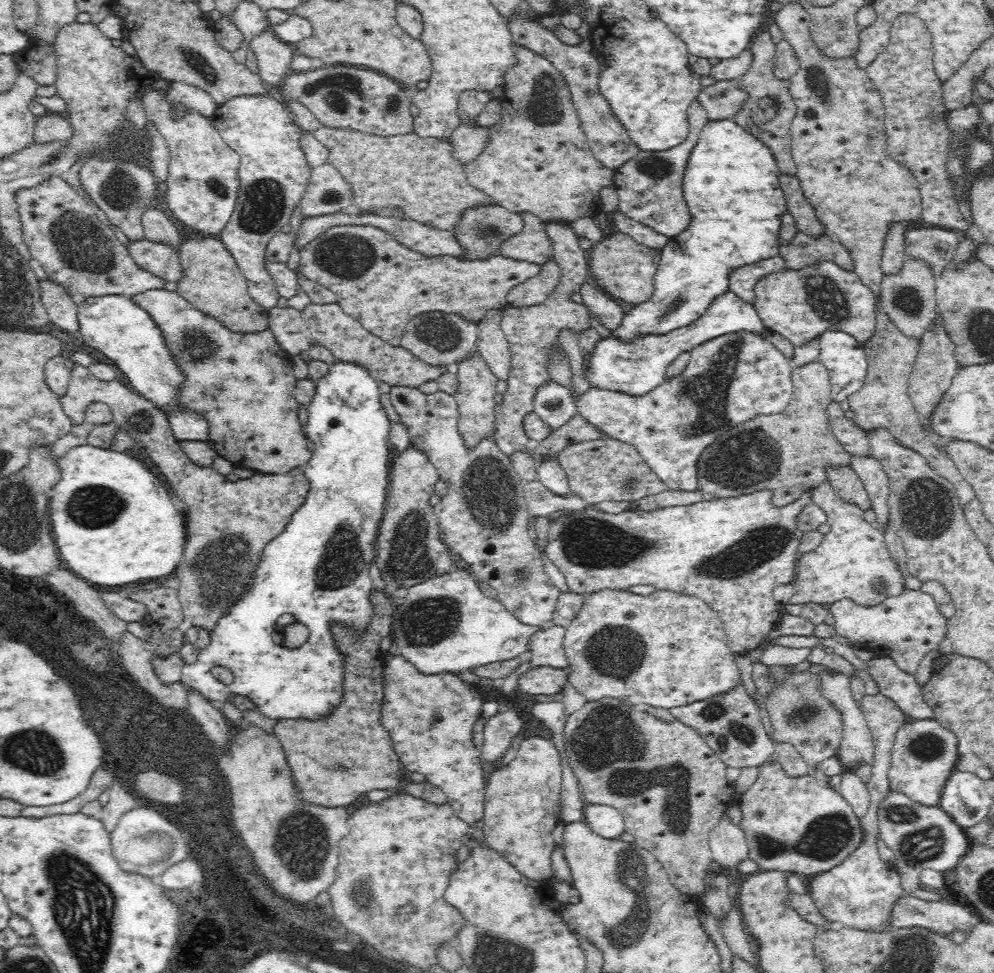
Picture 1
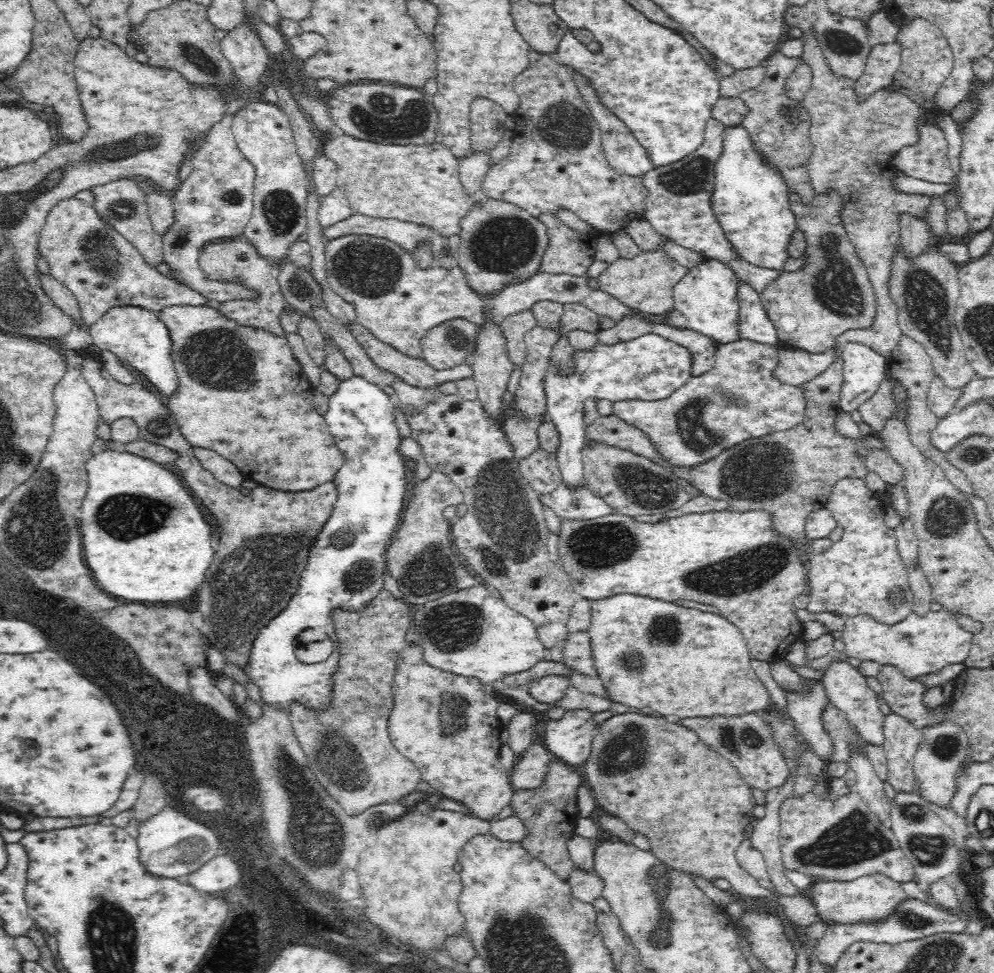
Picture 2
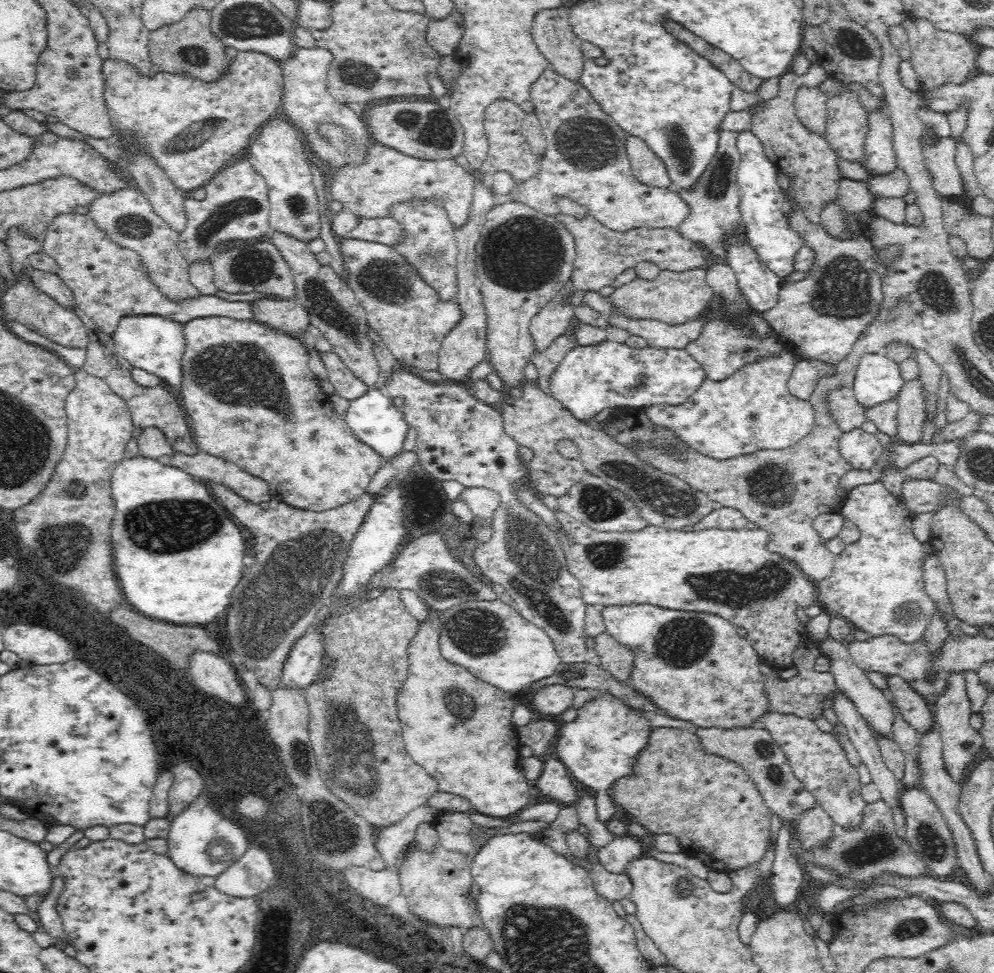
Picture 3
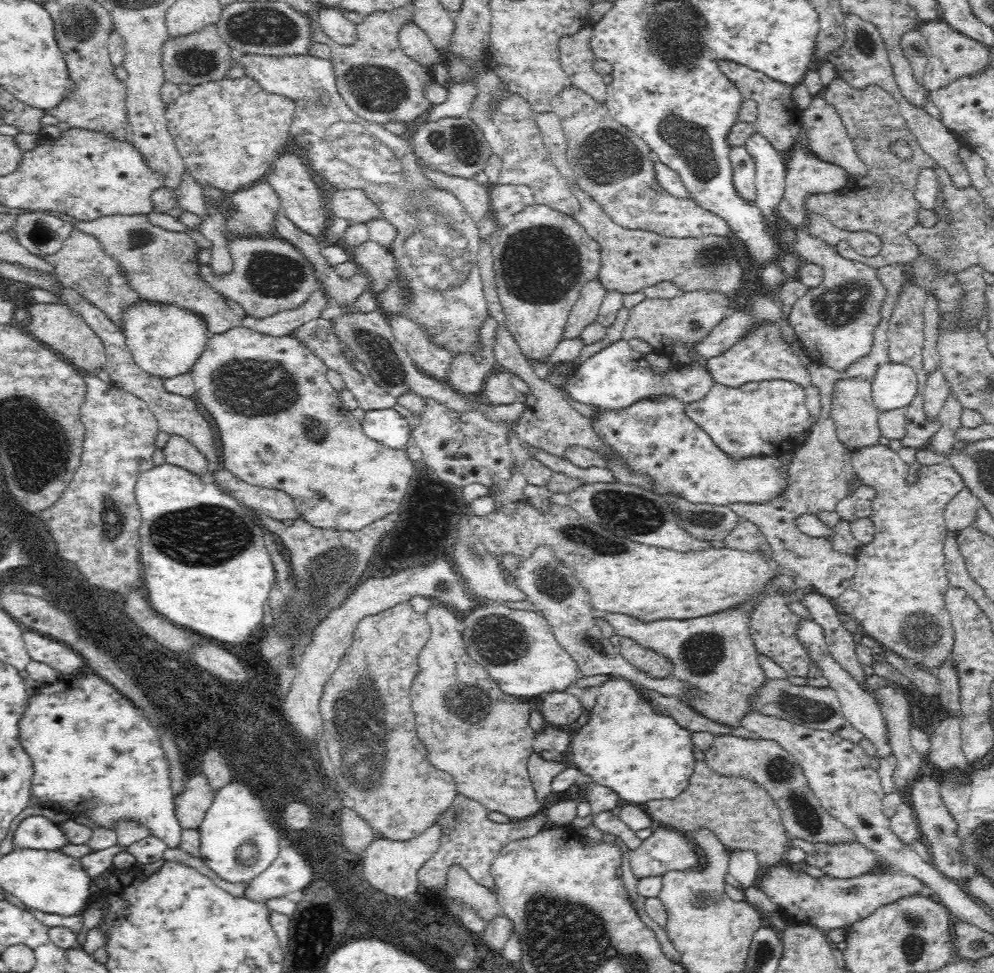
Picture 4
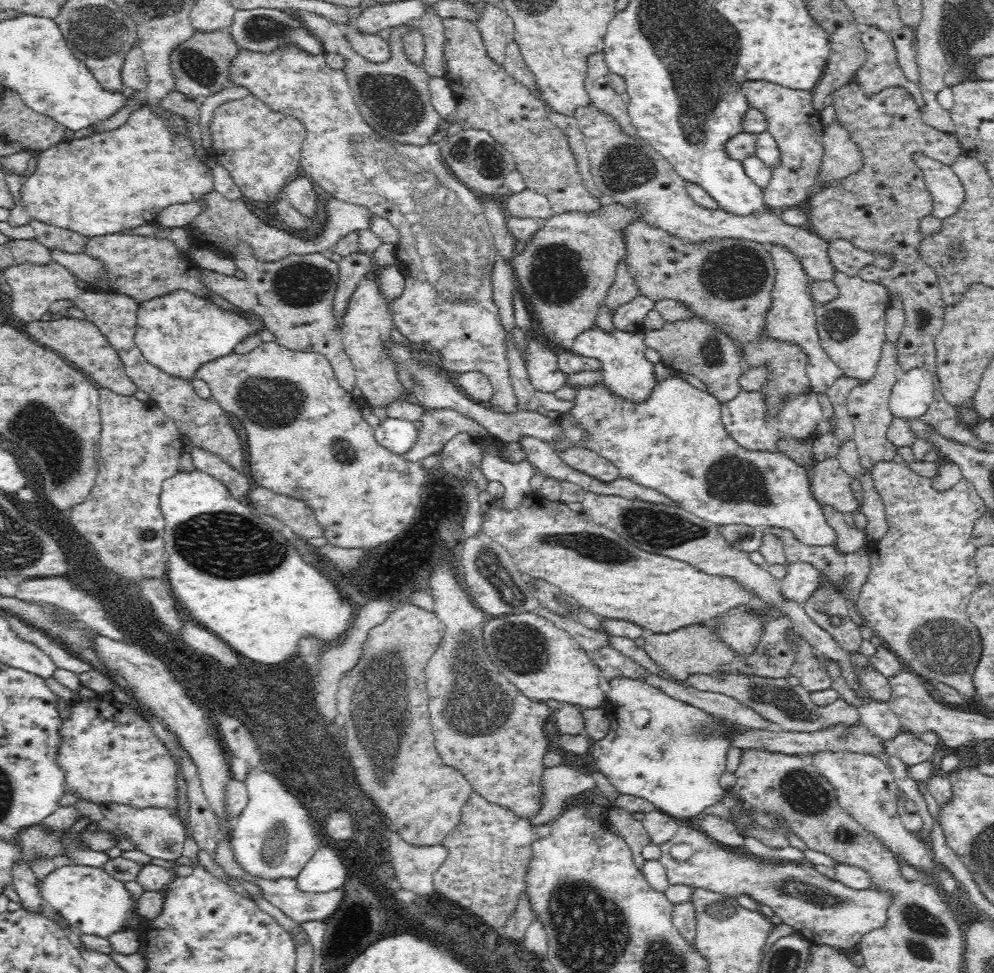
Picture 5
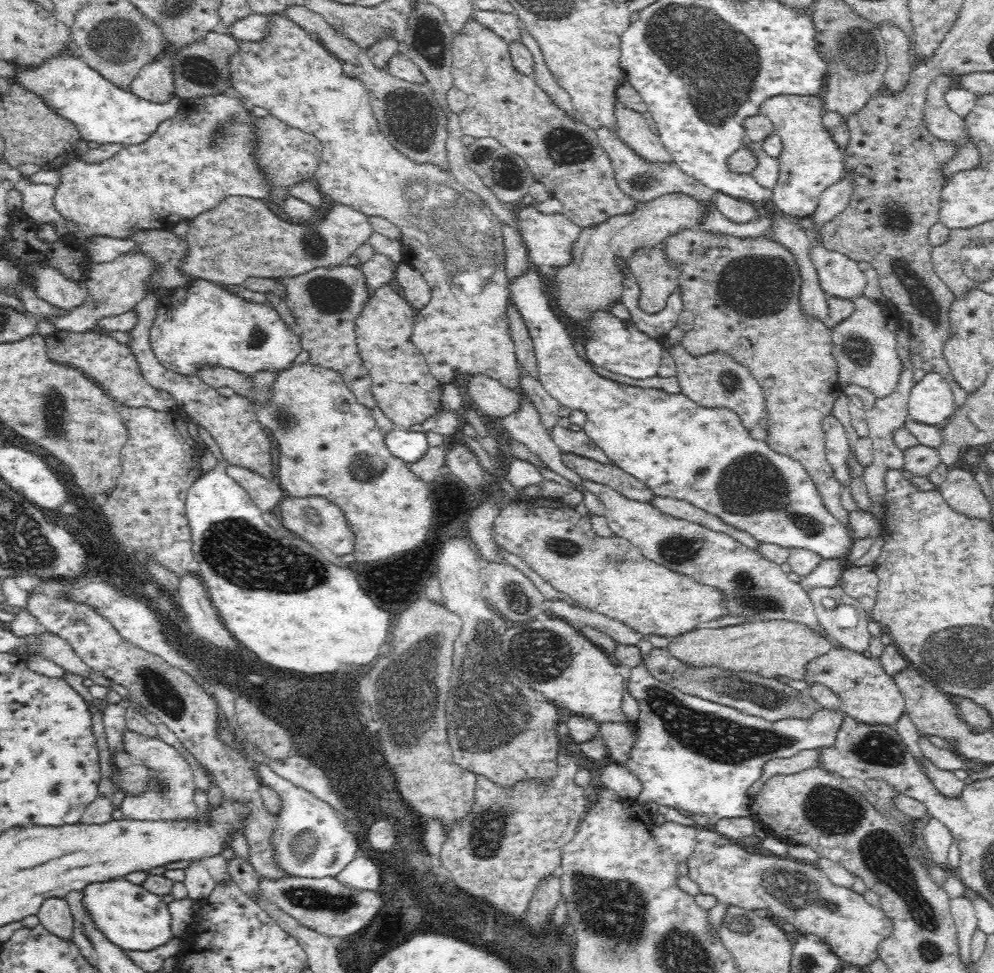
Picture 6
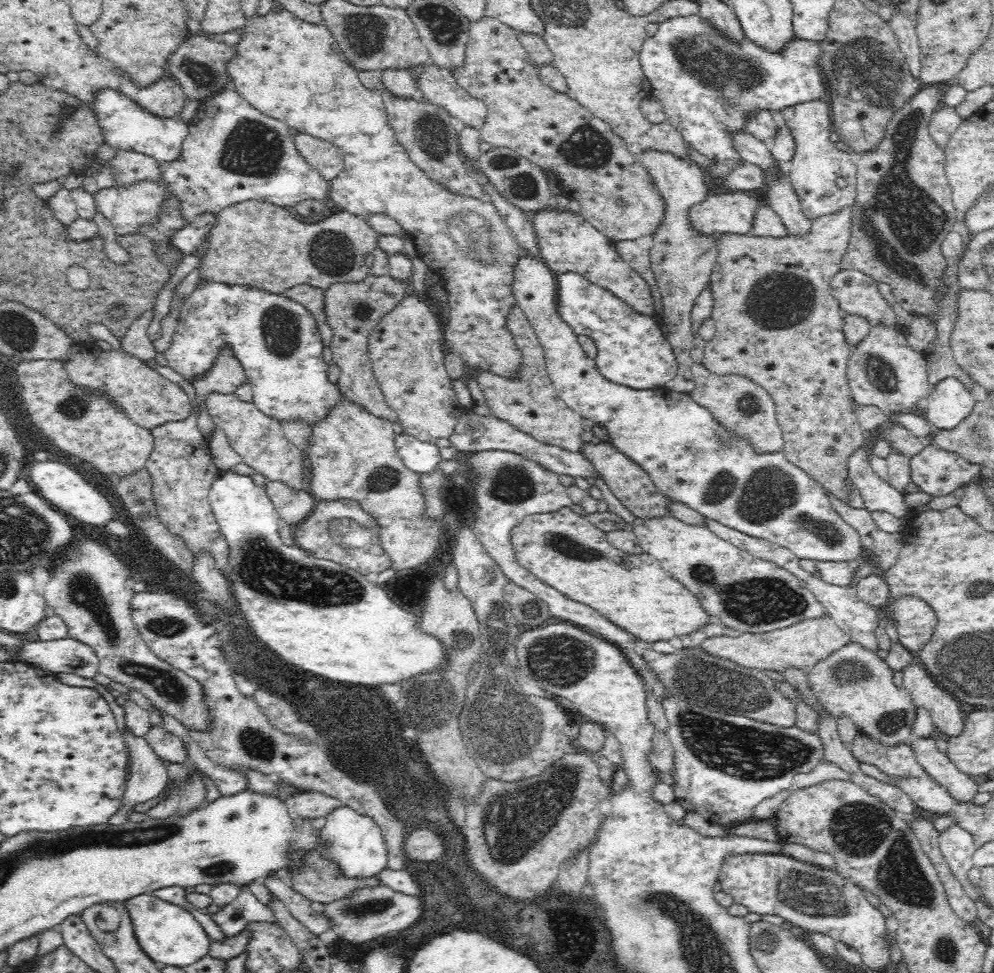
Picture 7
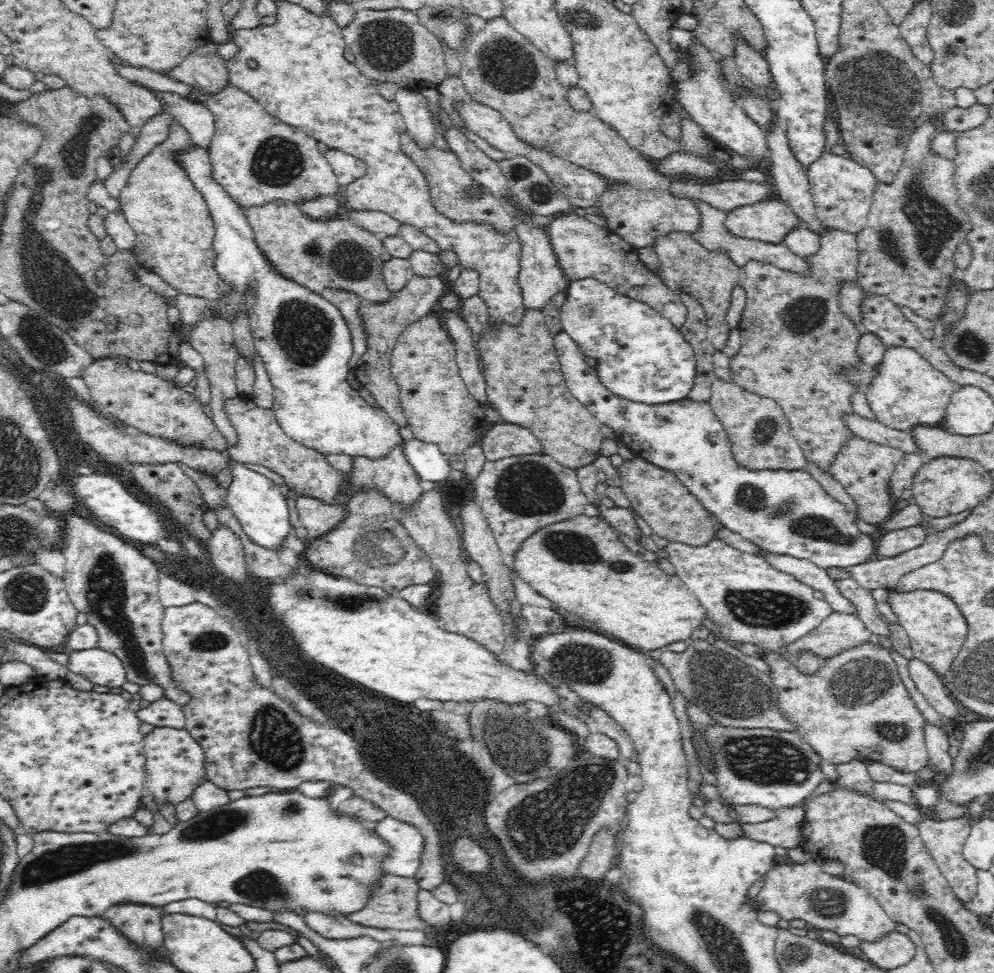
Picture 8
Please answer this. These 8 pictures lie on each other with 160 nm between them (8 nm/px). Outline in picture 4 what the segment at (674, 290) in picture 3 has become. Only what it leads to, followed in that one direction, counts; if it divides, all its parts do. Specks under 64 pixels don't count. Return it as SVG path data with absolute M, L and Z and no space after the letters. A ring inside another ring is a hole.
M682 289L672 298L644 298L628 310L628 320L624 322L620 336L629 340L640 338L648 342L657 353L670 339L680 339L691 345L701 339L718 321L732 311L732 302L718 289Z

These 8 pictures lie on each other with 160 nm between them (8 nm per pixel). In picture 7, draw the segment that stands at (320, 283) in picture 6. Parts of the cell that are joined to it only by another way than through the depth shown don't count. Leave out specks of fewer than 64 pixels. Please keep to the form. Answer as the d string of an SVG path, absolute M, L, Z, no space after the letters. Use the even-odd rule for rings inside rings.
M365 274L357 281L334 281L321 289L324 311L324 325L329 330L323 340L326 341L324 354L330 356L338 366L336 376L337 388L340 388L350 399L360 403L368 412L380 418L395 422L396 413L384 402L375 374L370 368L370 360L366 356L366 336L368 330L376 326L376 322L388 314L392 307L406 293L412 292L407 281L392 280L388 275Z

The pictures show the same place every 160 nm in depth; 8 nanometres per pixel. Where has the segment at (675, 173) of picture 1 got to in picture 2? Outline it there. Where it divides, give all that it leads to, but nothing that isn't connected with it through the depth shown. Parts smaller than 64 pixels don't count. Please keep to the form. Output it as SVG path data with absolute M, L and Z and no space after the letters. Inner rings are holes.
M716 118L706 119L701 143L687 155L668 164L653 165L642 176L640 183L644 189L642 197L642 217L662 238L672 240L675 244L700 253L706 258L719 258L728 263L732 273L741 282L745 282L754 292L761 293L771 280L778 278L783 271L768 267L756 267L755 264L742 261L734 255L732 247L721 234L712 211L710 211L711 186L704 181L710 174L711 164L721 153L721 134L726 126Z

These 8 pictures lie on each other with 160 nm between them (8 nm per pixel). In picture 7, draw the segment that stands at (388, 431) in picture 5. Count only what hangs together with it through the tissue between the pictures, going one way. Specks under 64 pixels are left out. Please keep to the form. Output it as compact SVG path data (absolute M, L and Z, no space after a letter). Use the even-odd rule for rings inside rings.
M404 432L396 435L394 442L403 465L418 474L431 471L443 460L434 442L414 438Z

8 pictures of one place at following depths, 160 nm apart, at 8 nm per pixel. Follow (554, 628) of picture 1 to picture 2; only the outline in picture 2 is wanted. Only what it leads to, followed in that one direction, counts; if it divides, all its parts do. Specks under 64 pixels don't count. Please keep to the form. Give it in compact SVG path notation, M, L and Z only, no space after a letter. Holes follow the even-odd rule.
M582 631L569 632L562 639L560 647L560 665L570 669L572 674L579 673L580 675L596 675L594 667L592 667L592 659L589 652L589 638Z

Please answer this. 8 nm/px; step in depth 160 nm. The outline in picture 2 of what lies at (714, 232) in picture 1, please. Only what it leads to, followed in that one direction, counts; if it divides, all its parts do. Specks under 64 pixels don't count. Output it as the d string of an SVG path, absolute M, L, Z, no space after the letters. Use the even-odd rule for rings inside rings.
M740 124L727 126L721 134L721 153L710 166L710 174L704 180L710 186L710 211L716 219L721 234L732 247L734 255L742 261L755 264L756 267L783 269L788 256L788 242L796 230L796 219L789 204L790 189L780 175L778 167L772 166L756 146L748 131ZM706 257L705 259L700 259L693 267L685 267L685 273L670 286L672 308L668 310L668 314L654 317L654 320L669 328L693 330L698 332L698 334L704 334L704 336L716 340L716 342L732 342L742 339L737 334L734 334L736 326L735 302L737 301L735 294L739 282L737 276L732 273L728 263L724 263L722 259Z

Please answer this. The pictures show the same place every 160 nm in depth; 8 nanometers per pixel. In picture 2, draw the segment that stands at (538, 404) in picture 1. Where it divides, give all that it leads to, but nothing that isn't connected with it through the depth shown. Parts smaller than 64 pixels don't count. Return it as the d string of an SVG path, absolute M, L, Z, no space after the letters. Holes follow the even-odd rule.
M739 282L735 296L736 326L734 334L739 338L778 346L774 323L763 310L759 293L754 292L745 282ZM646 333L637 337L615 342L614 344L597 343L592 350L576 350L573 355L573 372L563 373L559 364L550 364L544 380L545 409L543 414L557 430L559 443L554 452L556 468L560 472L560 482L566 488L577 488L584 485L582 457L580 449L584 447L584 400L650 400L659 399L676 390L686 379L691 377L689 371L690 354L686 345L667 339L659 334Z

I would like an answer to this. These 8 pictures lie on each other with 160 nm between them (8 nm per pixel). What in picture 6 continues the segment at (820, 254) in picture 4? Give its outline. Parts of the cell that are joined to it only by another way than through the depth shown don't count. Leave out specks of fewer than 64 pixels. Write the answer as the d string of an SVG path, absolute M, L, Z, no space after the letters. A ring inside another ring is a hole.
M862 293L852 300L854 310L842 322L829 322L832 356L837 366L839 381L852 381L866 387L874 396L886 396L897 381L900 361L895 353L895 334L900 317L894 311L882 311L878 302L868 299Z

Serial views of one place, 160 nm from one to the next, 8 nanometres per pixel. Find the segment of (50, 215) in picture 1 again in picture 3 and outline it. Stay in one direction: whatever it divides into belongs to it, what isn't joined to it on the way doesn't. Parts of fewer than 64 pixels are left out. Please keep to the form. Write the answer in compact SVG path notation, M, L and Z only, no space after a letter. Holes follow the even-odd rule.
M71 211L56 216L46 227L41 239L42 252L58 263L57 275L74 293L77 309L101 332L110 334L118 326L118 320L122 316L131 315L156 314L178 324L200 316L220 316L257 322L249 306L236 297L200 293L193 297L172 299L164 295L146 273L146 265L139 253L113 242L108 233L100 229L88 214L76 214Z

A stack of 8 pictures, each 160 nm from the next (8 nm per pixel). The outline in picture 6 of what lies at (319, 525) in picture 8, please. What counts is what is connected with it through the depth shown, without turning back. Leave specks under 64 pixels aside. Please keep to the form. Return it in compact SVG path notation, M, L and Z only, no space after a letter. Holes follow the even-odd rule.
M232 464L221 466L222 471L244 489L250 500L263 512L275 512L276 503L284 496L274 480L262 478L259 474Z

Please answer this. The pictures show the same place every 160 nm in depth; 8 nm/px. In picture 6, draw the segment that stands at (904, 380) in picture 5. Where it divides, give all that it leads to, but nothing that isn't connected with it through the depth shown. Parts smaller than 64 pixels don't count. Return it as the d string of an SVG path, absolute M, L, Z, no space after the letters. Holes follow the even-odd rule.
M935 372L923 374L910 387L906 403L909 420L924 424L944 424L956 409L949 384Z

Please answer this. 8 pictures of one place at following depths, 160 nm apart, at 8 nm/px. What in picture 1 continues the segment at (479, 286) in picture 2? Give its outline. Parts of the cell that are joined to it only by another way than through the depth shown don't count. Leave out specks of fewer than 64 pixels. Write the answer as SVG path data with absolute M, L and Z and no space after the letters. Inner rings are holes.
M495 204L467 209L453 233L467 251L462 258L486 258L502 254L503 248L498 242L512 236L521 226L520 214Z

